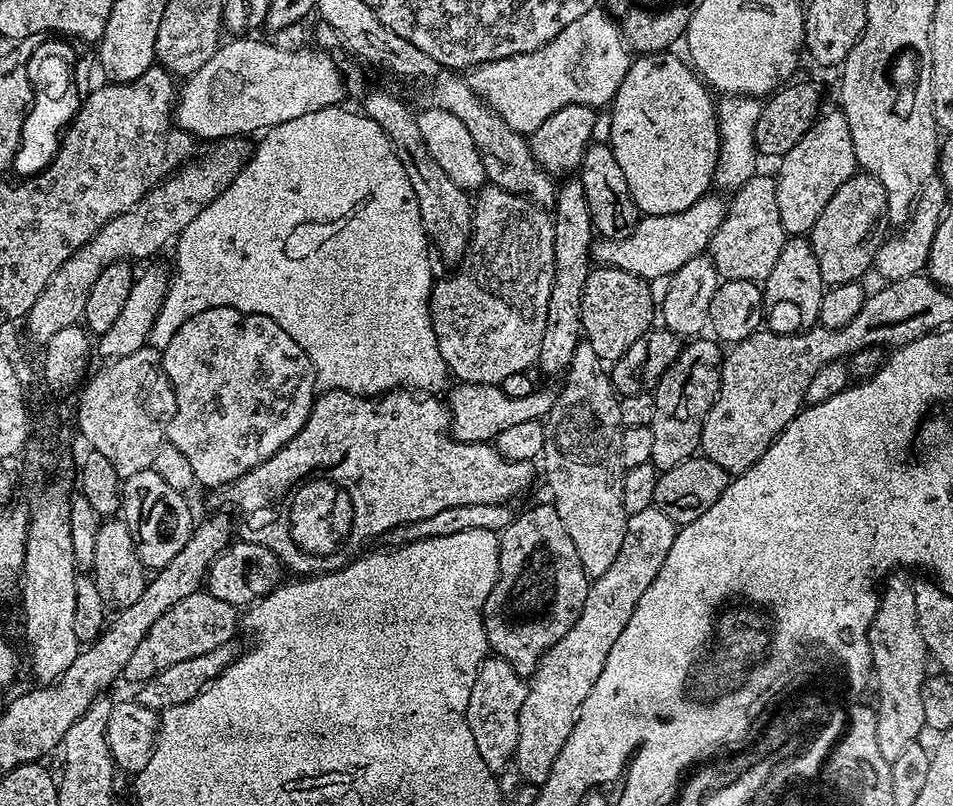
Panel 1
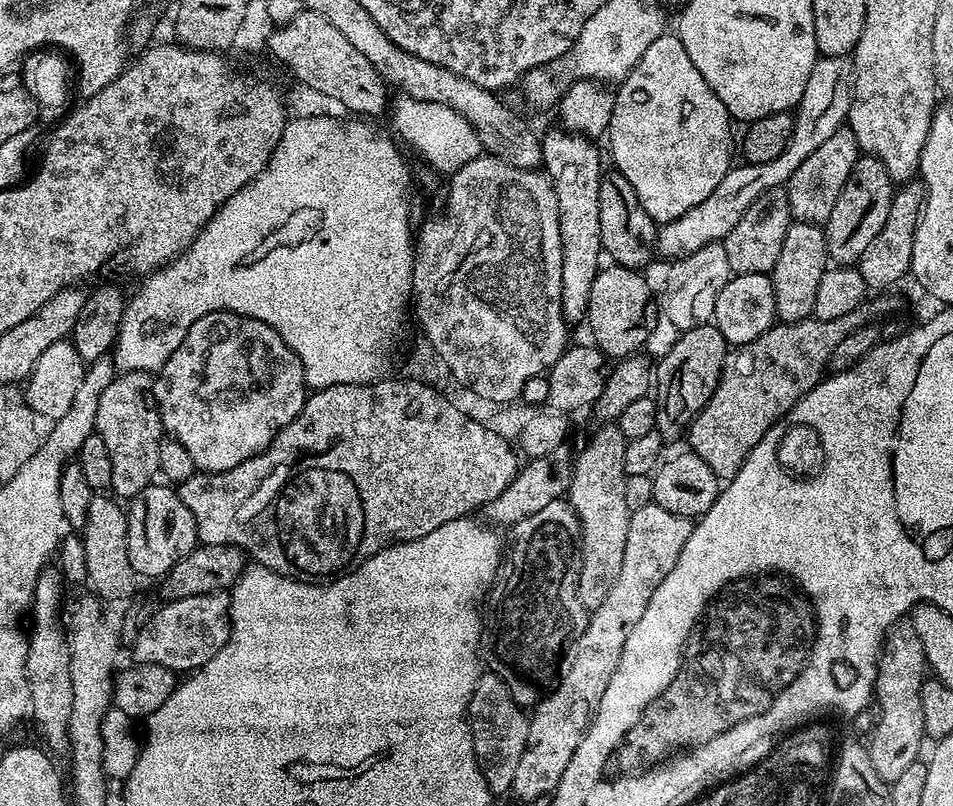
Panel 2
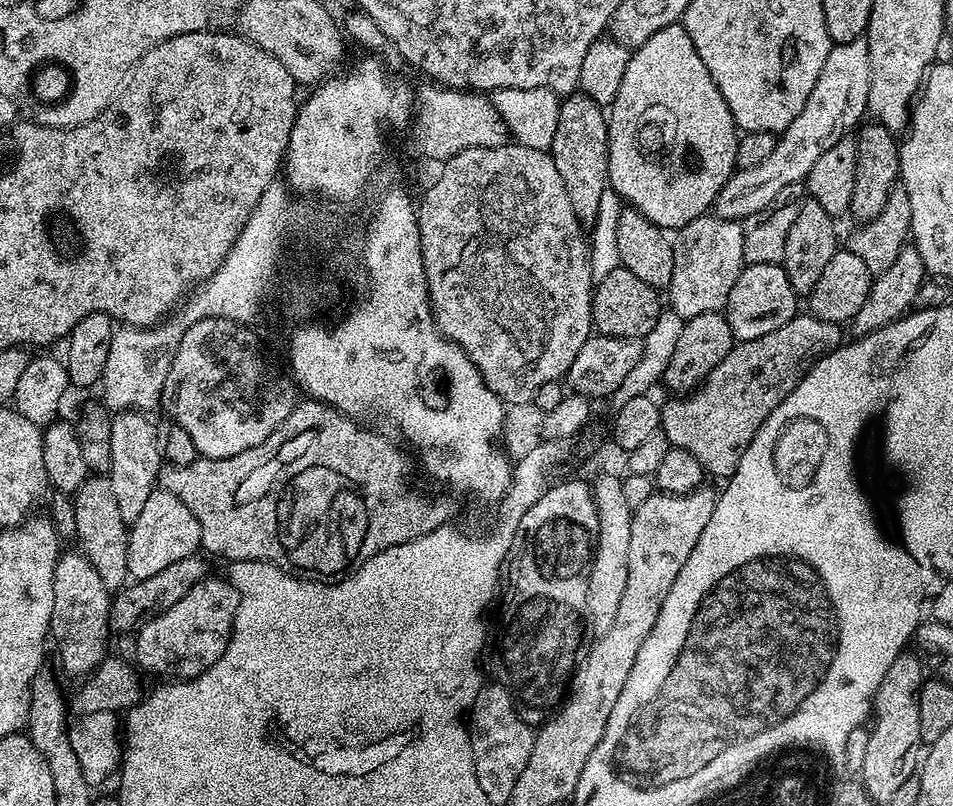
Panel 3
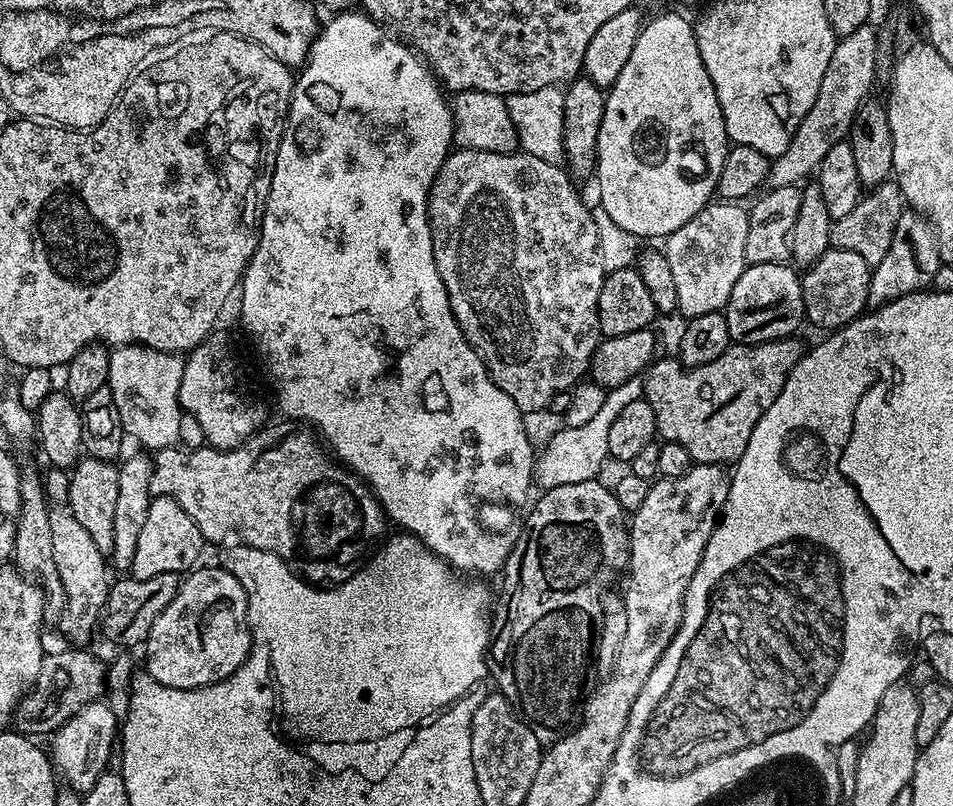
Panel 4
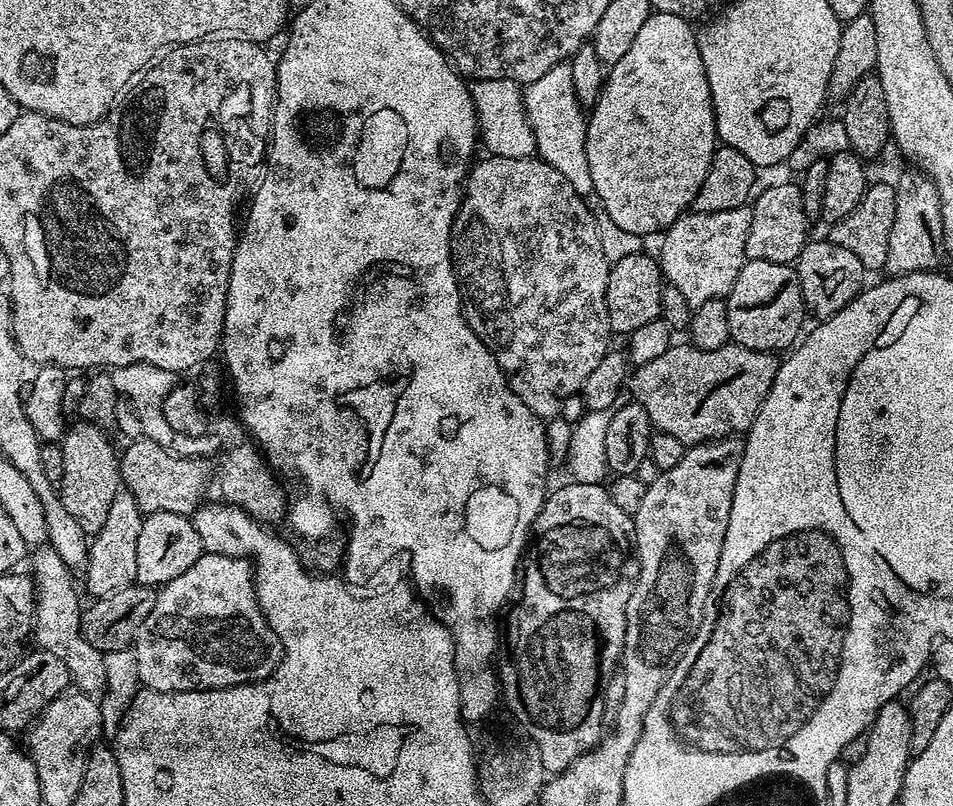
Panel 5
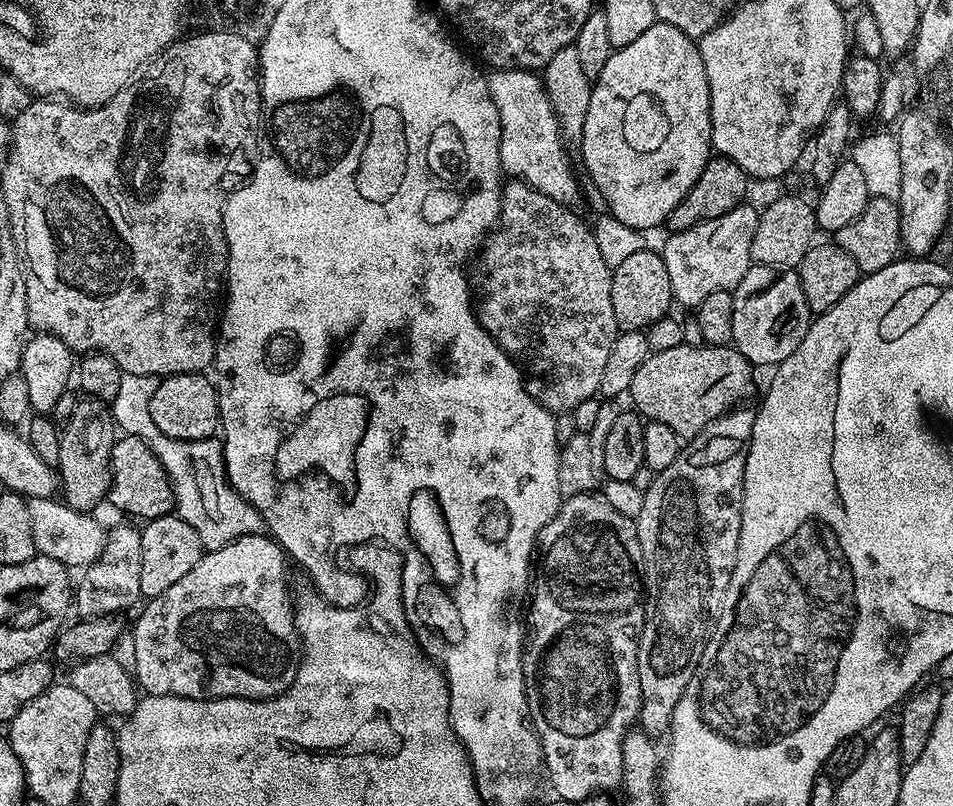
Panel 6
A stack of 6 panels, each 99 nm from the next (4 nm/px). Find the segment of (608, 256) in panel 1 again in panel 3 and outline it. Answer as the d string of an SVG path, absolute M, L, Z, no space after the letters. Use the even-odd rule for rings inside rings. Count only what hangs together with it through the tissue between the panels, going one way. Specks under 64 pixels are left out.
M867 35L854 38L854 42L833 44L830 54L826 54L822 71L818 73L818 82L814 82L814 90L810 90L810 98L806 98L806 106L802 106L802 114L790 122L785 132L779 133L774 151L763 162L758 162L758 166L753 168L733 172L718 194L715 215L724 220L743 222L758 214L758 210L770 206L770 202L774 202L786 186L807 181L810 170L814 170L814 162L818 162L818 158L822 158L834 142L849 135L865 119L869 94L870 50Z

